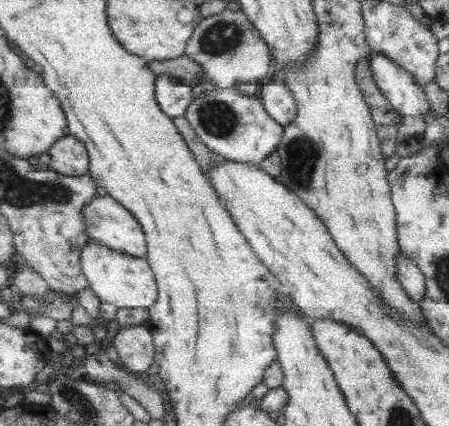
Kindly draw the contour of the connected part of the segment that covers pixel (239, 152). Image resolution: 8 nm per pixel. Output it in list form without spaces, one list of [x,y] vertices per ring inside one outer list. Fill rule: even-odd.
[[[235,88],[205,91],[190,105],[186,116],[210,149],[227,160],[263,163],[278,151],[286,136],[286,126],[267,111],[262,99],[243,95]]]

